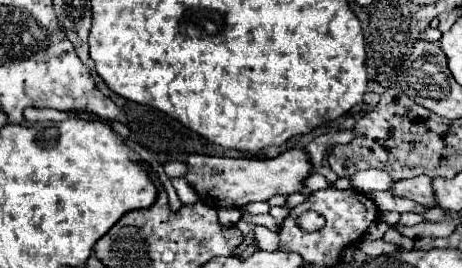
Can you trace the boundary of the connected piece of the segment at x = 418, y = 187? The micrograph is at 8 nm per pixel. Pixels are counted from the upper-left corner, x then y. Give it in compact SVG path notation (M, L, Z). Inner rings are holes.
M417 176L417 178L409 178L409 180L399 180L391 194L395 196L403 196L403 198L411 198L419 204L423 204L425 208L433 208L437 206L437 202L433 200L433 186L431 186L431 178L429 176Z

